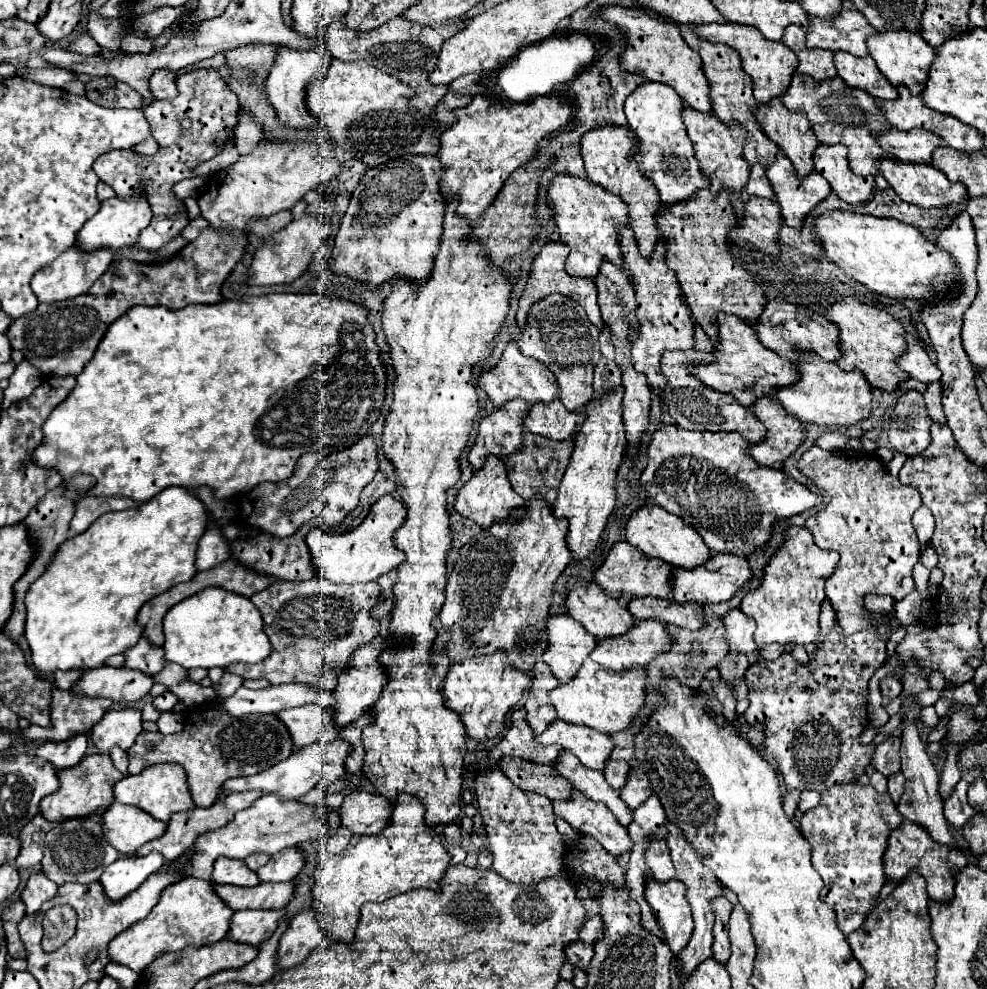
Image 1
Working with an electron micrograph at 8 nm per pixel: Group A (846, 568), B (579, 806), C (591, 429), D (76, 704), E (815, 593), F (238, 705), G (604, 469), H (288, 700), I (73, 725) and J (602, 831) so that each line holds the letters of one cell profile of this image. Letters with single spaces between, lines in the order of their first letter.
A
B J
C G
D I
E
F H

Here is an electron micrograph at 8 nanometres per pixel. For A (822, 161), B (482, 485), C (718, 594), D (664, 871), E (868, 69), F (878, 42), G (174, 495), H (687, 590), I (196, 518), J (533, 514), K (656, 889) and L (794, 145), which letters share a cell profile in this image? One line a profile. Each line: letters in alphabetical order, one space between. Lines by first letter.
A
B
C H
D
E
F
G I
J
K
L

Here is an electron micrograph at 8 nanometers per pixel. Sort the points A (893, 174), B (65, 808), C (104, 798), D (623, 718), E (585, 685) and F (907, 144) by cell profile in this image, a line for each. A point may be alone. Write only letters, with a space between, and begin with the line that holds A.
A
B C
D E
F

